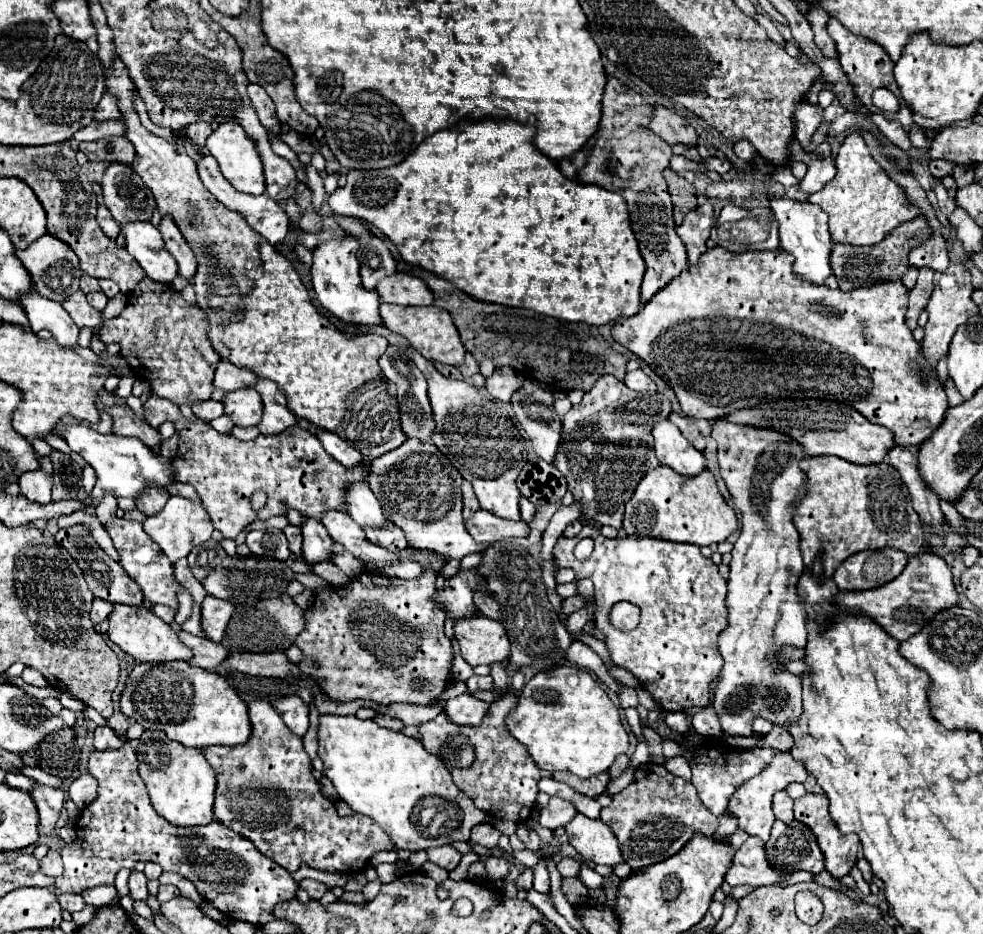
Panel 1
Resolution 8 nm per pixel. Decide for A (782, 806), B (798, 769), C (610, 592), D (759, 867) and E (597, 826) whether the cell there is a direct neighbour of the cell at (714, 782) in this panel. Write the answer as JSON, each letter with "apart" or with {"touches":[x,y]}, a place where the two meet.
{"A":"apart","B":{"touches":[739,786]},"C":{"touches":[675,711]},"D":"apart","E":"apart"}

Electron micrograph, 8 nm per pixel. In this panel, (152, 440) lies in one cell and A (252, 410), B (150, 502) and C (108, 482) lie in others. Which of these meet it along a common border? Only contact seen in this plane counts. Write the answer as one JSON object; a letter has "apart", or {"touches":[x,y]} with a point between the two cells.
{"A":"apart","B":"apart","C":{"touches":[135,438]}}

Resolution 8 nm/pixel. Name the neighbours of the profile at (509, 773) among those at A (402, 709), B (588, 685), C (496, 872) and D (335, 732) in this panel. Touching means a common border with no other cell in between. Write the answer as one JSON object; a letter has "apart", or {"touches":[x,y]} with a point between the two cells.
{"A":{"touches":[431,719]},"B":{"touches":[516,738]},"C":"apart","D":{"touches":[467,795]}}

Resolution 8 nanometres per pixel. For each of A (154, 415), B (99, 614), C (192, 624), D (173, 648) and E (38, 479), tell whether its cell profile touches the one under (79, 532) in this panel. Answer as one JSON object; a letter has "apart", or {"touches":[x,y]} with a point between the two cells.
{"A":"apart","B":{"touches":[104,600]},"C":"apart","D":{"touches":[132,605]},"E":"apart"}

